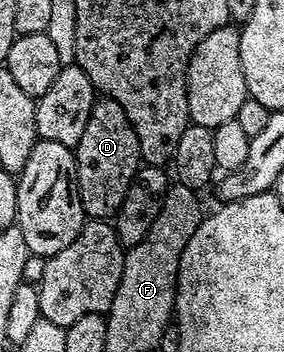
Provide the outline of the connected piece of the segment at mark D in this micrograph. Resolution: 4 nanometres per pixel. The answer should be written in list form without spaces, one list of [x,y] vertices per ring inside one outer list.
[[[108,97],[94,102],[87,129],[79,137],[75,148],[77,157],[77,188],[81,194],[81,204],[89,219],[112,220],[121,208],[123,197],[139,166],[141,150],[137,144],[137,134],[127,121],[127,113],[118,103]]]

